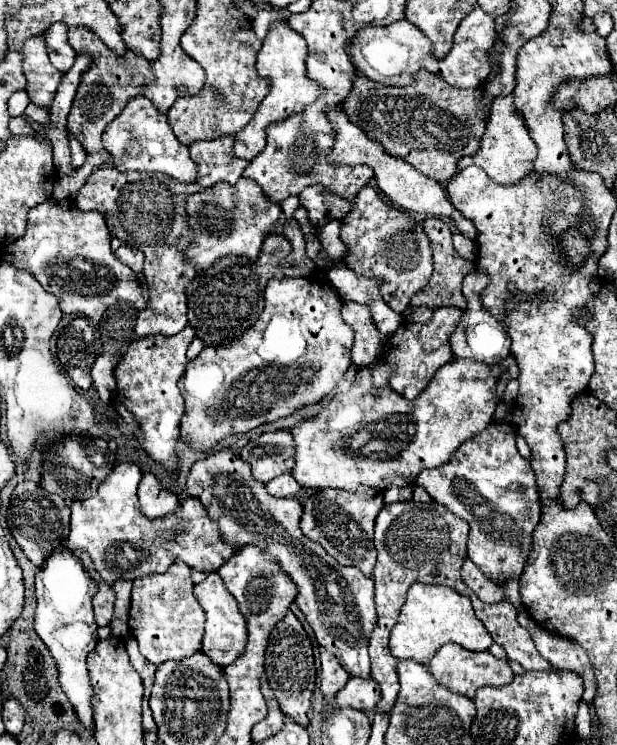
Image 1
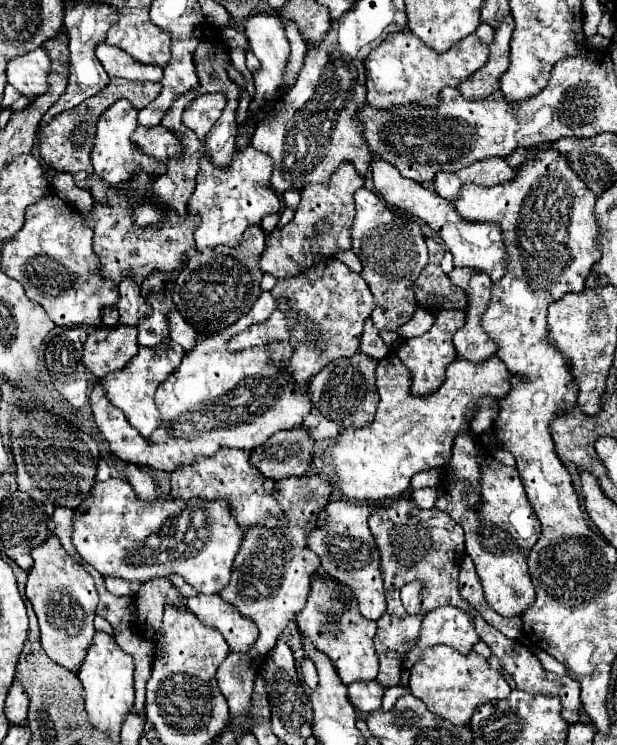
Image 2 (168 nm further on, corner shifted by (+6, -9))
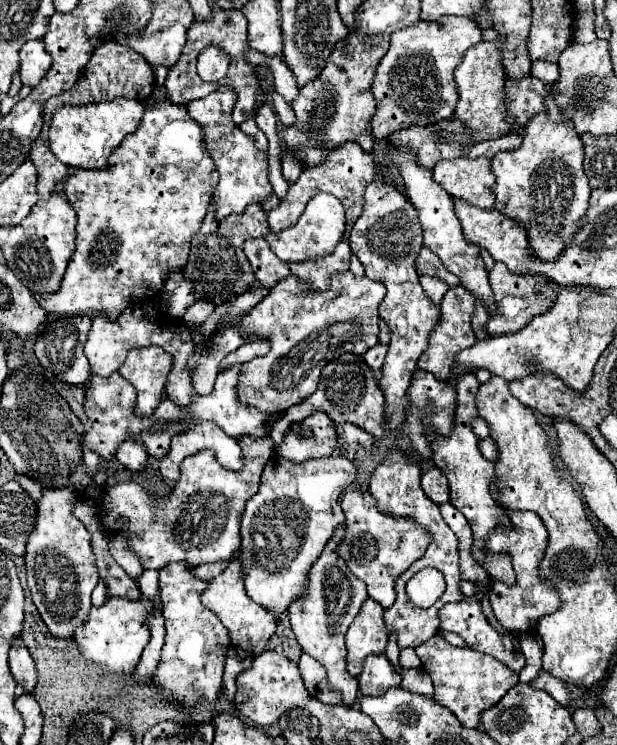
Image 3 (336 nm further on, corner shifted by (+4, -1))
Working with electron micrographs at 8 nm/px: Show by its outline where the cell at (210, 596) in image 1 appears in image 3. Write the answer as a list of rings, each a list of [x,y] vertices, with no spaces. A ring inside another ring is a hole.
[[[230,561],[230,565],[210,581],[208,591],[204,591],[202,595],[202,603],[216,613],[216,617],[222,621],[222,625],[228,629],[230,641],[234,647],[252,653],[252,655],[260,655],[268,643],[268,639],[274,635],[276,631],[276,617],[272,611],[266,611],[266,607],[254,603],[244,589],[244,573],[242,573],[242,565],[240,561]]]

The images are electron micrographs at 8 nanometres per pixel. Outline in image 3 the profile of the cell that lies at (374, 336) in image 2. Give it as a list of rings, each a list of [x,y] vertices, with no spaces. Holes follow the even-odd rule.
[[[376,345],[376,347],[372,347],[372,349],[368,349],[368,351],[364,353],[364,361],[368,363],[368,367],[370,367],[372,371],[380,371],[380,369],[382,369],[386,351],[388,351],[386,345]]]

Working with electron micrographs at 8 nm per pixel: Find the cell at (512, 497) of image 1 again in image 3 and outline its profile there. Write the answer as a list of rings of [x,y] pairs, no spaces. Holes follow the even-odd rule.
[[[506,509],[506,513],[508,513],[514,527],[492,531],[492,535],[488,537],[488,549],[494,553],[506,551],[512,557],[514,571],[516,571],[516,585],[508,587],[500,581],[494,581],[488,599],[490,599],[490,607],[492,607],[496,621],[504,629],[508,629],[512,633],[530,633],[536,627],[540,617],[552,615],[560,609],[562,599],[560,599],[558,591],[552,587],[552,583],[550,581],[546,583],[546,579],[538,571],[540,561],[542,561],[544,551],[546,551],[546,545],[548,545],[548,531],[546,531],[542,519],[532,511]]]

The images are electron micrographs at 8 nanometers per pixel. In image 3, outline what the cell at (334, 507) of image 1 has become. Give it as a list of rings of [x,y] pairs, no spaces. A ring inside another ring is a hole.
[[[348,491],[342,499],[342,511],[346,513],[346,537],[338,551],[348,569],[368,585],[368,595],[388,609],[396,601],[396,579],[424,555],[432,535],[410,517],[394,519],[382,513],[370,491]]]

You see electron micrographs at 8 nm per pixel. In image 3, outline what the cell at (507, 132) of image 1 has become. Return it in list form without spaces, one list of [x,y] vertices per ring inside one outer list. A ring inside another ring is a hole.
[[[466,157],[440,161],[434,167],[434,179],[452,197],[472,203],[480,209],[494,209],[495,196],[492,188],[491,159],[480,157],[470,161]]]

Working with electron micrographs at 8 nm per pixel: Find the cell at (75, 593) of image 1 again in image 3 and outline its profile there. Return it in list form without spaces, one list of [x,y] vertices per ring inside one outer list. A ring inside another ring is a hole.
[[[80,463],[72,471],[68,487],[62,489],[44,487],[42,497],[36,503],[36,525],[26,543],[24,561],[32,601],[38,607],[38,613],[48,625],[50,633],[58,639],[72,637],[72,631],[80,627],[84,619],[88,619],[88,611],[92,607],[90,595],[98,585],[98,569],[90,547],[90,533],[72,515],[74,505],[82,499],[88,485],[90,475],[86,471],[86,465]]]

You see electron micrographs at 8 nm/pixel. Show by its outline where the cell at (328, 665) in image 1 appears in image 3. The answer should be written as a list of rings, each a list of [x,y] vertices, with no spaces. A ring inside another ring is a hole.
[[[302,653],[298,667],[300,667],[302,681],[304,681],[304,685],[312,697],[316,697],[318,701],[328,703],[328,705],[342,705],[344,703],[340,693],[328,685],[326,669],[316,659]]]

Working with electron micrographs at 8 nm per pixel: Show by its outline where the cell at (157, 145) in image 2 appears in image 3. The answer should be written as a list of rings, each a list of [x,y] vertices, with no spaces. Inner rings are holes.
[[[156,87],[148,99],[142,125],[112,151],[108,167],[104,171],[74,171],[64,181],[62,191],[78,219],[76,251],[68,261],[58,291],[36,295],[38,305],[46,313],[106,313],[108,319],[116,321],[126,307],[154,297],[164,285],[168,271],[186,265],[190,241],[206,217],[216,181],[218,171],[204,147],[200,125],[188,115],[186,105],[168,99],[166,87]]]

